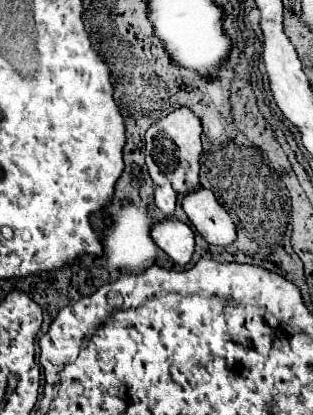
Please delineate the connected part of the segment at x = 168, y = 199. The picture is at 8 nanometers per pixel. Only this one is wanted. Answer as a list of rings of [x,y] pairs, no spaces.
[[[169,184],[159,186],[159,188],[155,190],[155,204],[157,204],[157,208],[165,214],[165,218],[173,218],[175,200],[177,200],[177,192],[175,192]]]

